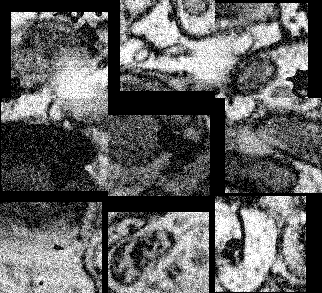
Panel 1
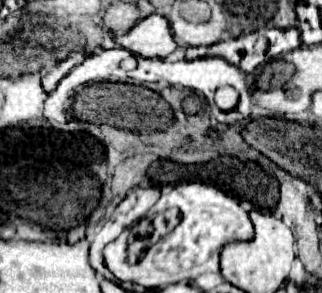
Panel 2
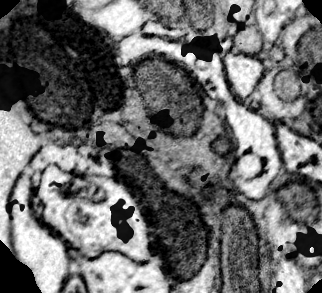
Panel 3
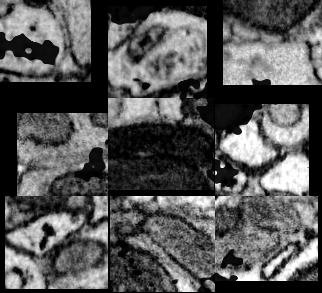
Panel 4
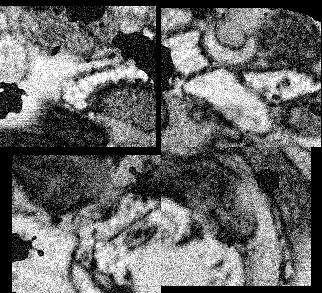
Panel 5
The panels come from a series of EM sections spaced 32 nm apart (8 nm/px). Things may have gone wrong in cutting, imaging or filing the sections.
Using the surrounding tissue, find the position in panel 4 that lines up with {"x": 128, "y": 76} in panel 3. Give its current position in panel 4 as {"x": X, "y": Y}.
{"x": 192, "y": 121}

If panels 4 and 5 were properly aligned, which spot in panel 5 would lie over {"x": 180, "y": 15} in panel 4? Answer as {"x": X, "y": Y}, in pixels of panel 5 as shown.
{"x": 161, "y": 198}

